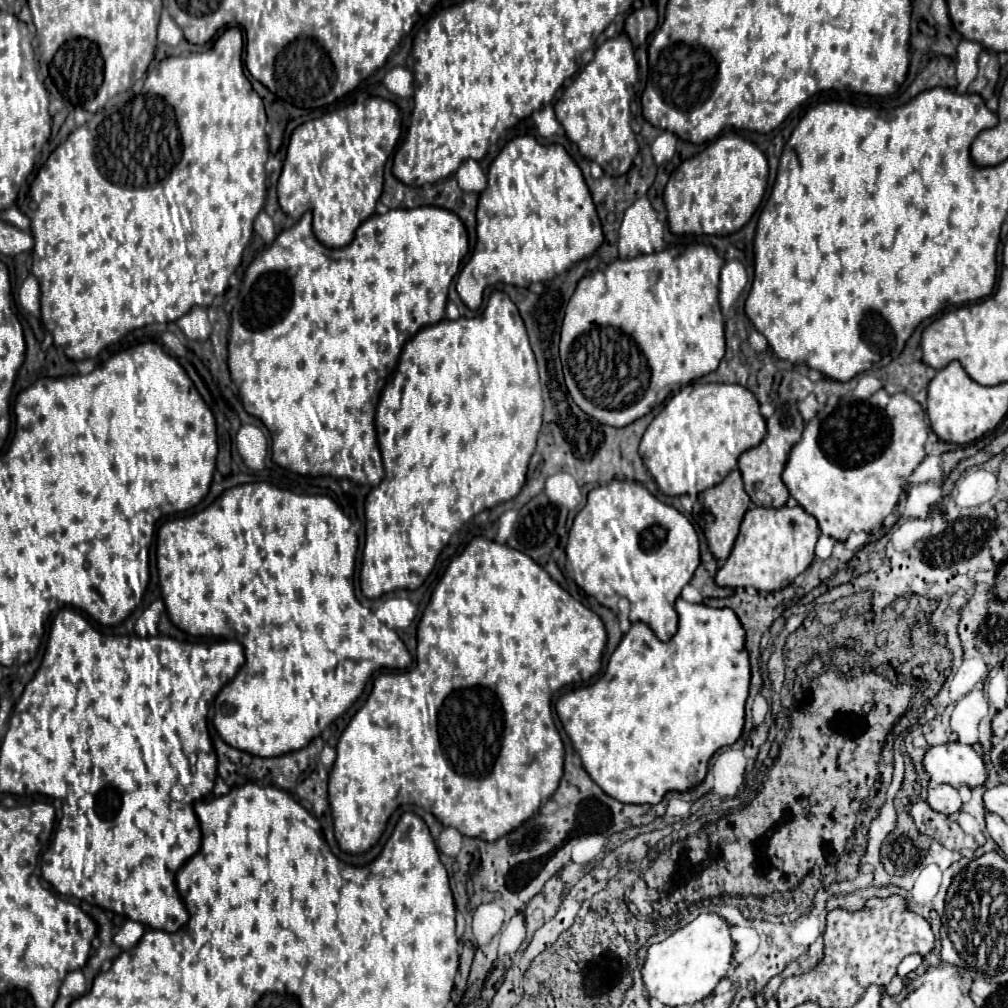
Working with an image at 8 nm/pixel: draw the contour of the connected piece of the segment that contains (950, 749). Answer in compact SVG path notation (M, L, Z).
M943 743L943 745L935 745L925 753L923 759L925 771L931 775L931 783L949 783L953 787L981 787L987 781L987 769L985 763L981 759L981 755L963 743Z

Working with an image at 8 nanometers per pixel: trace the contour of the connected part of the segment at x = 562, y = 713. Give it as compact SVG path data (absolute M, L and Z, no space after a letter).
M677 599L675 609L677 609L677 615L679 615L679 631L675 633L675 637L671 637L667 643L663 643L655 637L655 633L645 623L633 623L629 633L625 633L623 641L619 643L615 653L611 655L605 675L601 679L597 679L593 685L587 685L587 687L565 693L555 705L559 721L565 729L565 733L569 735L569 739L573 741L573 747L579 753L585 771L591 775L591 779L595 783L599 783L599 787L603 787L603 791L609 797L613 797L621 803L657 805L669 791L685 793L685 791L697 787L705 779L707 761L711 759L711 755L717 749L721 749L723 745L733 745L743 733L745 701L747 701L747 695L749 695L749 681L751 681L749 653L745 649L745 629L741 627L737 615L731 609L711 609L707 605L693 605L693 603L687 603L683 599Z

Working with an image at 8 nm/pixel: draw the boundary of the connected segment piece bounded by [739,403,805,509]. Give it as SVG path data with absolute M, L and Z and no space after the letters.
M795 403L777 407L775 413L773 413L773 417L767 419L767 437L757 447L745 451L739 457L739 471L743 475L745 491L747 491L747 495L751 497L751 501L755 505L765 505L765 507L779 509L779 507L783 507L787 503L789 489L781 481L781 473L783 473L783 469L787 465L791 447L795 443L799 443L799 439L803 435L803 429L805 429L805 423L803 423L799 411L797 411Z

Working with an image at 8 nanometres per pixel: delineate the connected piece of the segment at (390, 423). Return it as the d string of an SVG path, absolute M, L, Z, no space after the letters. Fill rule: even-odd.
M495 291L491 295L483 315L479 315L479 317L473 317L473 319L461 317L457 321L443 319L437 325L421 329L403 347L401 357L399 357L399 365L397 365L397 369L395 369L395 373L389 381L391 383L387 383L387 387L381 393L381 399L379 399L379 405L377 405L377 415L375 415L375 429L377 429L379 449L381 449L381 455L383 455L385 477L369 493L367 503L365 503L367 543L365 543L365 551L363 551L363 563L361 563L361 577L359 579L361 579L361 591L367 599L379 599L381 595L397 591L397 589L409 589L409 591L419 589L423 585L423 581L429 577L429 573L433 571L439 553L449 543L449 537L455 531L459 531L465 523L469 523L477 513L485 511L485 509L491 509L491 507L495 507L499 503L505 503L505 501L519 495L519 491L525 483L529 459L531 459L531 455L535 451L535 445L537 445L537 437L539 437L539 429L541 429L541 415L543 415L543 397L541 397L541 383L539 383L535 355L531 351L523 319L521 319L517 307L513 305L513 301L503 291ZM403 515L435 515L435 517L427 519L423 523L415 523L413 527L409 525L407 529L403 529Z

